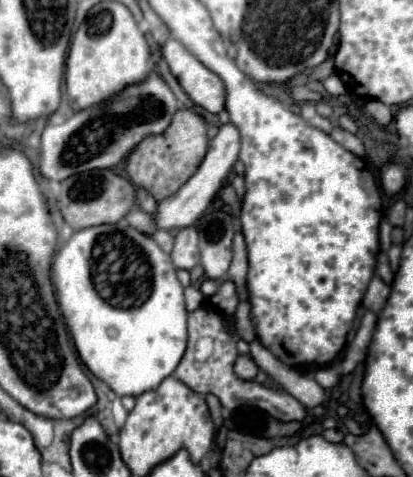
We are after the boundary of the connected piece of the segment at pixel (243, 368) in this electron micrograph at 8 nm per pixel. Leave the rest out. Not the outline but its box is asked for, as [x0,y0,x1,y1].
[235,356,259,380]

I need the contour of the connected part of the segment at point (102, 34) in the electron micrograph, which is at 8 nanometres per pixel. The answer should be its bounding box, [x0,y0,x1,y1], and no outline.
[65,2,149,110]

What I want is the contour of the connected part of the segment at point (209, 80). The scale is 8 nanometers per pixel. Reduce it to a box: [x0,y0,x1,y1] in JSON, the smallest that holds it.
[163,38,225,114]

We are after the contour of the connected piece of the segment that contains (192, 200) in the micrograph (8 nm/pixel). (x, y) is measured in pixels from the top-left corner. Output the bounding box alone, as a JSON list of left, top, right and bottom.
[153,122,241,230]

